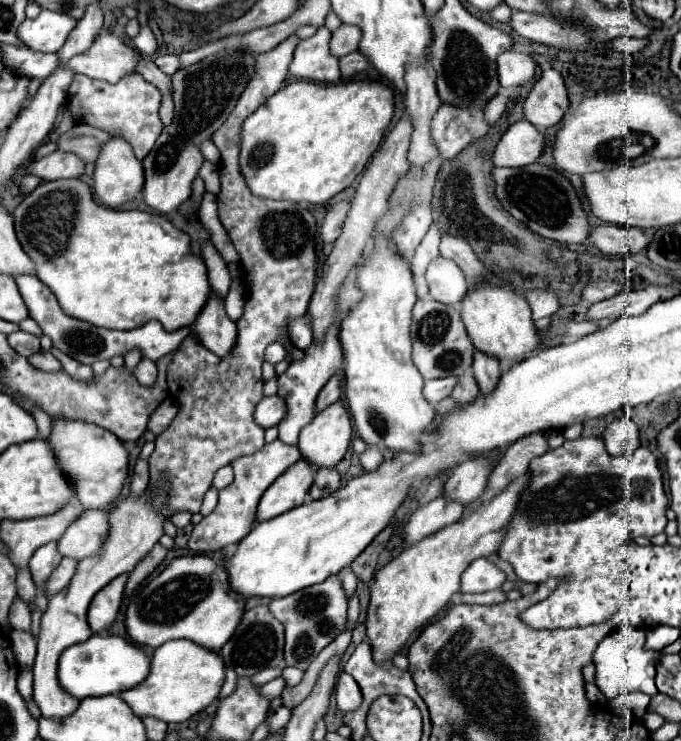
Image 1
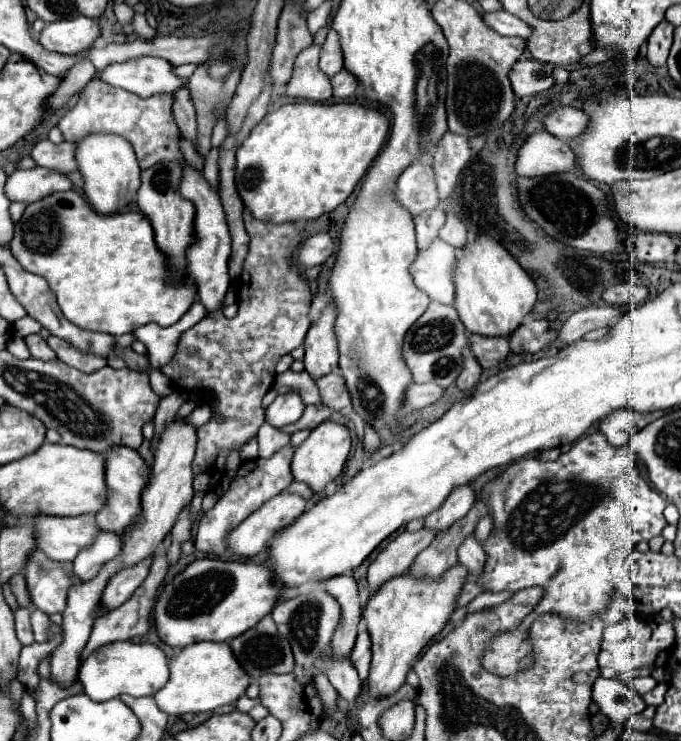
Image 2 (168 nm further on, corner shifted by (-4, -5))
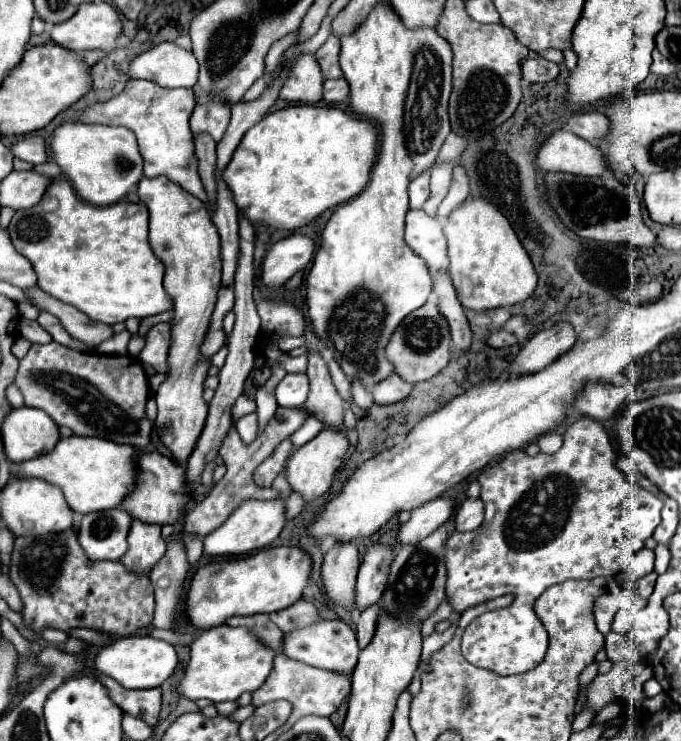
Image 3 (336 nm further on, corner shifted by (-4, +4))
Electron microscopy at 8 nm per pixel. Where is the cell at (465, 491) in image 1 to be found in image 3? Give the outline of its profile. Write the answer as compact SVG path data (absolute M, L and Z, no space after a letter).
M435 498L411 512L411 518L399 526L397 530L397 542L401 546L405 544L417 544L423 538L427 538L437 526L445 524L453 512L457 502L453 498Z

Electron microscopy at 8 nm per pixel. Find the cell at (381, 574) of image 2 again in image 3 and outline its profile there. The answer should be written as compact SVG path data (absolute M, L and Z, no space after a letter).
M375 544L367 550L357 574L357 590L355 590L357 612L363 612L367 606L377 604L381 600L393 558L395 558L393 548L385 544Z

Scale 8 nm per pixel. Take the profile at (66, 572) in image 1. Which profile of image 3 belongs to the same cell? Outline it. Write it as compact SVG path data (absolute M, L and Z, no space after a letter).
M125 510L85 514L79 522L79 542L91 560L119 560L127 552L131 516Z

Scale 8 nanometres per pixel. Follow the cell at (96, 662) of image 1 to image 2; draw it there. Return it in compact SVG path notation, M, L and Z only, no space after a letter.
M117 641L95 649L87 659L83 659L79 667L79 683L83 685L83 693L93 701L109 701L119 695L131 697L147 697L155 695L169 679L167 655L151 643L133 643L133 641Z

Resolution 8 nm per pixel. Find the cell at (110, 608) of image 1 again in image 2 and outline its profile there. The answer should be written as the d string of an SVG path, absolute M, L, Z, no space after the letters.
M151 557L145 559L145 563L139 563L137 567L131 567L129 571L119 571L117 575L113 575L113 579L109 579L109 583L105 587L105 595L101 597L101 607L105 613L117 609L133 595L133 591L147 577L149 563L151 563Z

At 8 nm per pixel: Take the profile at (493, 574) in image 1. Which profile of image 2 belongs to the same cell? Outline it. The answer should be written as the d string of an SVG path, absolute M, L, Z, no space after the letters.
M471 535L465 545L459 547L459 563L467 567L469 575L473 577L481 577L483 573L483 567L485 567L485 561L487 561L487 555L483 551L483 547L477 543L477 539Z

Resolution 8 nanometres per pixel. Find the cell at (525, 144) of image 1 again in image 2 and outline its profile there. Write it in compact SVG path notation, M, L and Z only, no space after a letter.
M535 131L517 151L515 173L521 177L553 175L557 171L569 171L573 165L575 155L565 141L549 135L547 131Z

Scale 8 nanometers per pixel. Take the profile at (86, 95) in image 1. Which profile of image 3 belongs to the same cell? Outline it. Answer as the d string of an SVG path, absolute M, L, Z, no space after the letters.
M129 80L125 90L103 102L93 104L81 114L81 122L97 122L107 126L125 126L133 130L137 136L139 152L143 156L145 168L143 174L147 178L151 176L167 176L173 178L179 186L183 186L189 194L197 196L201 202L205 202L205 188L201 184L201 178L197 174L195 162L195 144L193 134L189 128L189 118L195 108L195 98L189 88L161 88L155 82L149 80Z

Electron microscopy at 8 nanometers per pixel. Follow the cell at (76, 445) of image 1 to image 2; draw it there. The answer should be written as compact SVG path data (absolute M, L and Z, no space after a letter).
M113 445L113 449L103 453L105 457L105 485L107 485L107 501L101 507L101 511L97 511L97 525L103 531L111 531L111 533L123 533L133 519L139 513L139 495L141 489L147 483L149 477L149 467L145 465L145 461L139 457L139 453L135 449L129 447L121 447L121 445Z

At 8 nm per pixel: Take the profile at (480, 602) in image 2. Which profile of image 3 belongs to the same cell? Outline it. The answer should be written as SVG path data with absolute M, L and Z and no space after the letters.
M452 623L443 634L437 634L437 632L433 632L429 638L425 638L423 640L423 652L421 652L421 662L419 662L419 672L423 670L429 670L429 658L431 658L431 654L433 652L437 652L445 642L447 642L447 638L451 638L453 636L453 632L457 629L458 624Z

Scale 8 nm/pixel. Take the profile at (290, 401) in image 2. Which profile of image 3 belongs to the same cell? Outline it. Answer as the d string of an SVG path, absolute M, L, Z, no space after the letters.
M287 374L275 390L277 404L283 408L299 408L301 402L305 402L307 394L309 394L307 374Z

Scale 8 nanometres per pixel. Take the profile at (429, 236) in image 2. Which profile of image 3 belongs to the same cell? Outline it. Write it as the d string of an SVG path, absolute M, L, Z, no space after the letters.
M425 170L423 174L419 174L411 184L409 184L409 202L411 208L421 210L423 204L429 198L429 170Z

